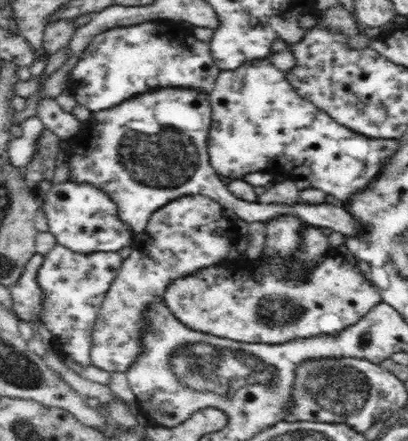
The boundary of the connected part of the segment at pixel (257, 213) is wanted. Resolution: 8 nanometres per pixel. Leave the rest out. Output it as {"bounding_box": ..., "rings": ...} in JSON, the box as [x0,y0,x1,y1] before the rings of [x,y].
{"bounding_box":[67,88,361,237],"rings":[[[162,88],[158,90],[152,90],[152,92],[144,92],[144,94],[138,94],[134,98],[128,98],[127,101],[120,102],[118,106],[112,106],[112,108],[108,108],[106,110],[100,110],[100,112],[95,112],[90,114],[90,118],[85,122],[80,124],[79,132],[77,135],[69,138],[69,149],[67,151],[67,164],[70,168],[70,176],[69,180],[77,183],[88,183],[92,184],[103,191],[106,191],[112,201],[116,203],[116,207],[118,207],[118,215],[120,215],[120,220],[124,221],[124,223],[128,223],[130,225],[130,229],[135,234],[141,236],[144,228],[146,228],[147,222],[149,218],[154,214],[159,208],[167,205],[168,202],[172,202],[174,199],[193,195],[200,194],[219,202],[220,205],[223,206],[224,209],[233,210],[237,216],[241,220],[245,220],[246,222],[267,222],[268,220],[272,220],[272,218],[278,218],[278,216],[295,216],[299,218],[302,222],[306,224],[321,228],[332,228],[332,230],[336,232],[340,232],[344,237],[354,236],[356,234],[361,234],[361,227],[353,218],[352,215],[341,205],[335,206],[329,203],[322,203],[317,205],[311,205],[306,203],[295,202],[294,204],[264,204],[264,206],[260,206],[258,203],[246,202],[236,198],[226,185],[226,180],[223,179],[210,164],[209,161],[209,152],[207,151],[207,140],[209,135],[209,128],[211,127],[211,104],[209,104],[209,94],[203,94],[203,92],[199,92],[199,90],[194,90],[193,88]]]}

